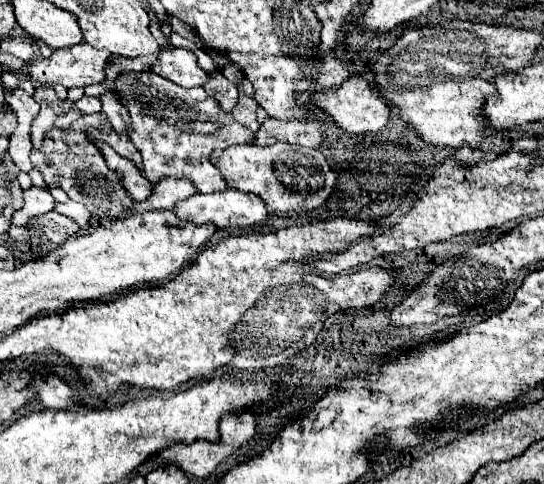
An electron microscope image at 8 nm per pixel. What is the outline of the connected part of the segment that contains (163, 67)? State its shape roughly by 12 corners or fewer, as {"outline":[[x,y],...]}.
{"outline":[[168,44],[150,66],[170,82],[192,88],[208,78],[196,54]]}

